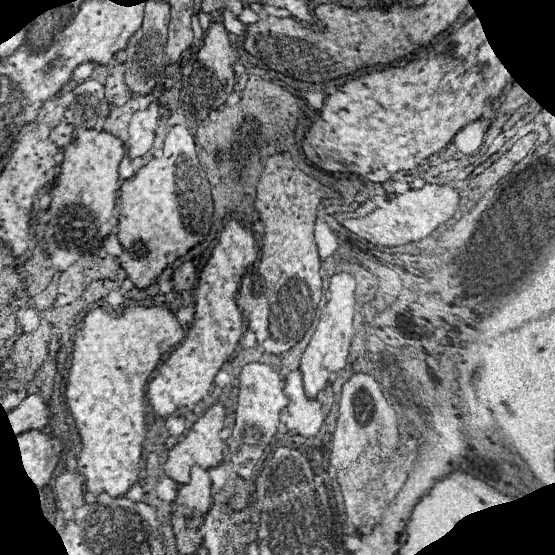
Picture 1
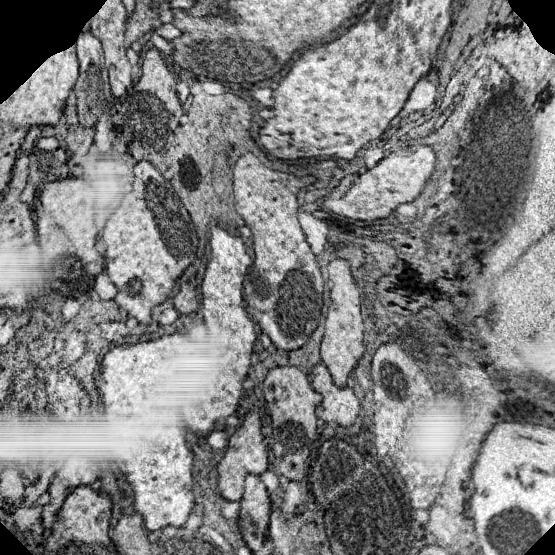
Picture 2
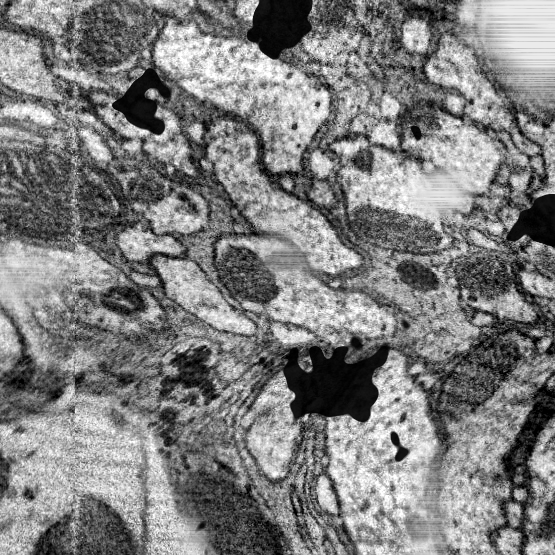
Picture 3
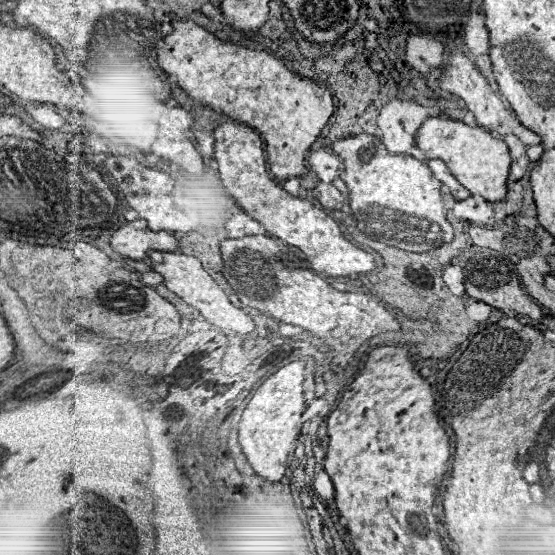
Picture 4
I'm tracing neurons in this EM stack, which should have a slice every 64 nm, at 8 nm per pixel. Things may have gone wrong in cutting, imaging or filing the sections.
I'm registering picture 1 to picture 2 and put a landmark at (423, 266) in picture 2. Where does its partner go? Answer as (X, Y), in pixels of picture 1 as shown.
(421, 305)

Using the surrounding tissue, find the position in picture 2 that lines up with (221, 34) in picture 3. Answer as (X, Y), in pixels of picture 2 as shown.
(125, 476)

